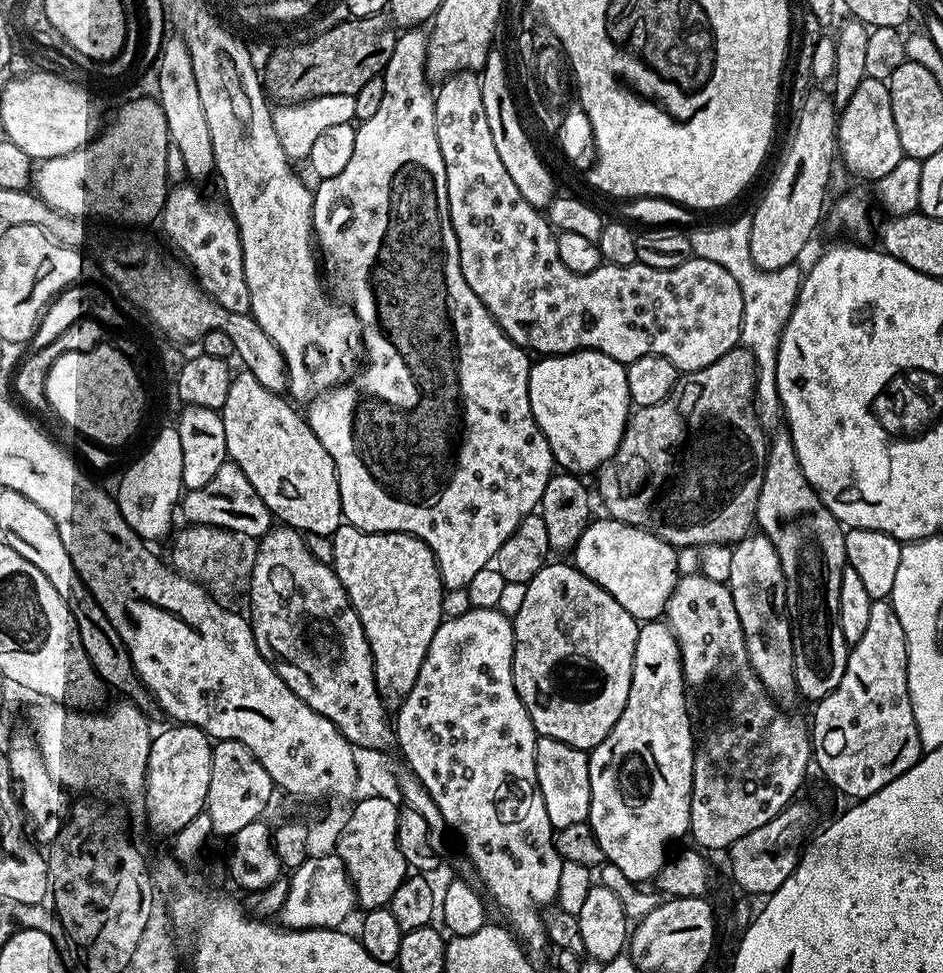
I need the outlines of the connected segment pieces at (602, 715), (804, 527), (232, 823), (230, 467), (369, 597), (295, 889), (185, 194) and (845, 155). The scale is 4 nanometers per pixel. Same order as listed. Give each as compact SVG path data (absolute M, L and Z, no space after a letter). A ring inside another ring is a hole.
M545 563L543 568L534 574L526 584L526 598L523 599L522 610L518 611L512 620L514 630L514 662L512 673L514 674L514 690L518 690L518 698L526 706L530 714L530 722L534 722L534 730L537 737L558 738L558 742L566 742L566 746L591 750L597 748L604 741L606 734L614 730L614 722L622 718L622 710L626 710L626 698L630 698L630 678L632 677L632 663L634 662L634 646L638 646L638 630L640 624L614 598L605 588L598 586L585 572L579 572L571 563L552 564Z
M787 430L771 433L768 442L768 457L766 458L766 466L762 474L762 490L758 494L758 506L756 507L755 527L759 529L766 539L774 546L776 551L776 559L778 561L778 571L786 578L786 598L788 599L788 618L792 621L792 653L794 654L794 678L796 679L796 690L801 697L805 696L811 702L817 702L827 695L831 694L835 687L842 680L847 668L847 660L850 645L846 642L846 638L842 638L842 626L838 626L838 590L842 587L842 570L846 567L846 546L844 545L845 529L839 520L834 518L832 509L826 507L822 502L822 498L810 486L810 482L806 478L806 474L802 474L802 466L798 462L798 454L794 450L794 442L792 436Z
M217 740L213 743L206 811L217 837L236 836L242 826L250 826L252 820L261 819L260 811L271 802L272 792L274 793L274 785L270 774L266 774L266 766L262 766L262 762L258 762L258 758L254 758L254 754L242 746L242 742Z
M231 462L224 464L206 486L189 488L182 496L182 516L188 524L208 524L212 528L225 528L228 532L234 532L241 537L259 538L266 535L274 526L272 512L258 498L258 490L250 486L250 478L242 474L242 470L237 464Z
M344 522L331 538L334 546L332 569L342 582L362 622L362 630L366 634L366 642L370 646L374 662L374 682L378 686L378 694L386 707L390 710L398 709L402 702L406 702L406 694L410 694L410 689L414 687L418 670L422 670L422 658L426 658L426 650L430 650L430 638L434 638L434 630L438 630L440 621L446 616L446 589L440 577L438 562L430 546L410 534L363 532L353 524Z
M335 854L329 856L309 855L302 866L291 869L287 877L289 890L282 903L278 920L285 928L335 928L339 929L348 920L352 911L357 911L355 886L348 876L347 867Z
M195 183L169 187L158 227L164 231L168 244L187 265L201 288L224 308L251 313L250 286L246 286L246 270L242 262L242 242L236 223L227 207L207 200Z
M865 75L848 96L844 108L839 109L836 125L838 156L856 176L865 176L869 182L881 180L905 155L898 142L898 126L894 126L894 110L890 110L890 90L885 81Z

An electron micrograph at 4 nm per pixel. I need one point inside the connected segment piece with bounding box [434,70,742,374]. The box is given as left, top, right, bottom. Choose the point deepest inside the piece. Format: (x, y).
(691, 315)

